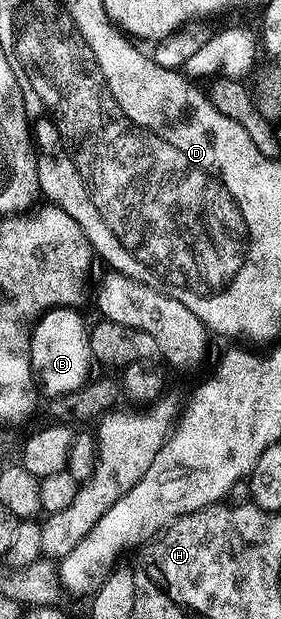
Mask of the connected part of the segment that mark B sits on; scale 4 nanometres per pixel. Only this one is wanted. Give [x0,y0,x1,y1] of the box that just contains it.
[31,307,94,397]

